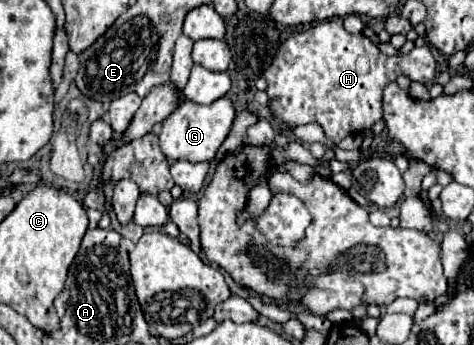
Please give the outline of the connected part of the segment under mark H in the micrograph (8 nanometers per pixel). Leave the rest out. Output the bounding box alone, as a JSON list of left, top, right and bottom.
[262,19,436,141]

